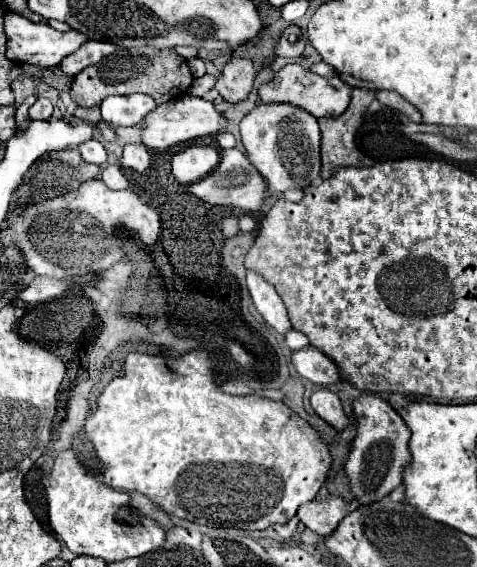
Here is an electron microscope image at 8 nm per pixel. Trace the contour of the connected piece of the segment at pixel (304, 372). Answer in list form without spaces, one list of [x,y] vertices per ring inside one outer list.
[[[314,347],[292,353],[292,365],[304,379],[310,379],[318,385],[332,385],[340,381],[338,367],[332,365],[332,359],[326,359],[326,355],[322,355]]]

